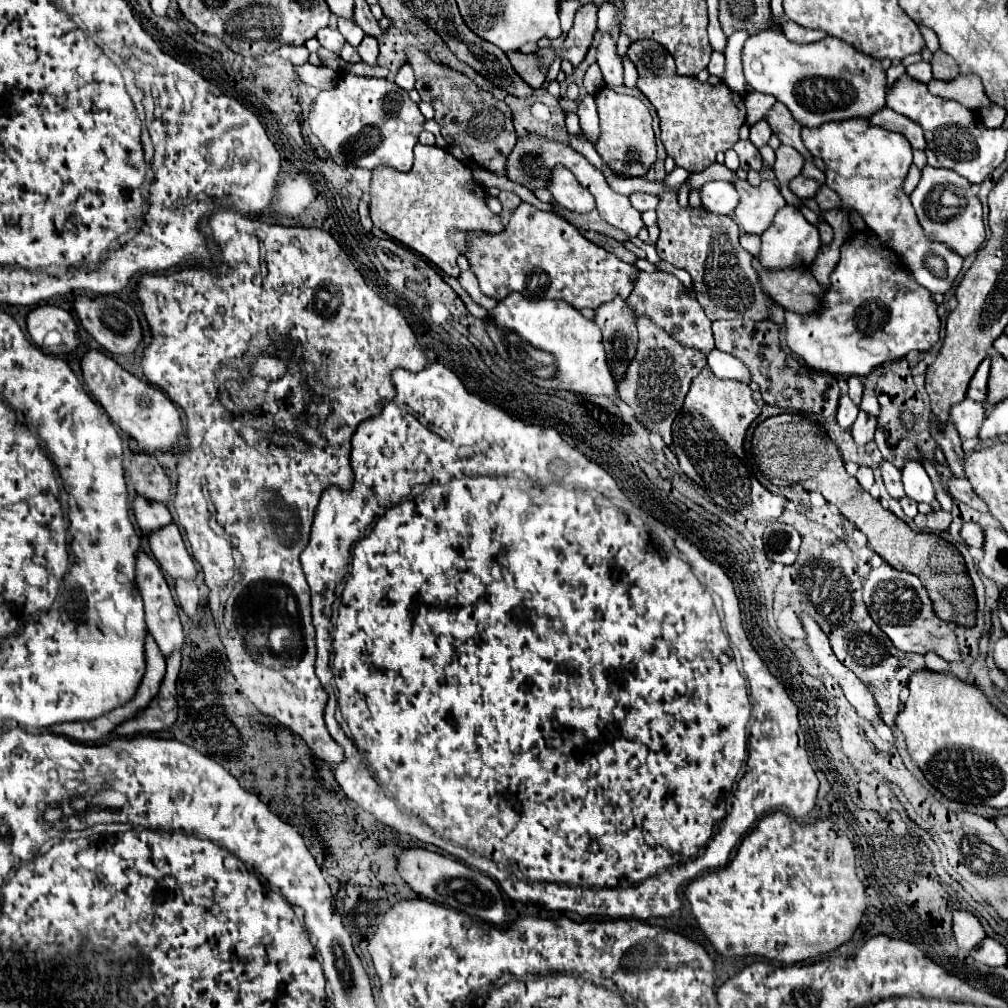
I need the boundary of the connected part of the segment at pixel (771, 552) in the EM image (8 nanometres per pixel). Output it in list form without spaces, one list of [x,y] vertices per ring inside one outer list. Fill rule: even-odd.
[[[773,521],[767,525],[767,529],[763,533],[763,545],[765,545],[767,557],[773,563],[793,565],[797,559],[801,537],[791,525],[783,525],[779,521]]]

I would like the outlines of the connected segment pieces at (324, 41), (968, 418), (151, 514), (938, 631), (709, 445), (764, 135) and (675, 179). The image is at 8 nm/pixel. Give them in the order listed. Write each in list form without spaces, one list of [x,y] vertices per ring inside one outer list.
[[[329,27],[319,29],[319,31],[317,31],[317,39],[319,39],[319,43],[321,43],[325,49],[329,49],[329,51],[333,51],[333,53],[339,53],[341,47],[343,47],[343,43],[345,43],[343,35],[341,35],[339,31],[335,31],[335,29],[329,29]]]
[[[965,399],[963,403],[951,407],[951,423],[955,425],[961,439],[979,439],[983,421],[985,421],[983,403]]]
[[[137,497],[133,501],[133,509],[135,509],[137,525],[145,535],[149,535],[151,531],[157,531],[173,521],[169,509],[163,507],[163,503],[147,503],[145,499]]]
[[[883,563],[879,569],[873,569],[867,581],[863,583],[863,601],[869,609],[871,619],[893,641],[897,649],[921,655],[935,651],[939,657],[943,657],[949,663],[961,661],[955,633],[947,627],[945,621],[935,617],[931,599],[915,575],[897,571],[891,565]]]
[[[705,367],[691,381],[685,405],[673,423],[673,449],[681,471],[699,487],[703,487],[721,509],[729,513],[741,513],[751,521],[771,521],[781,517],[787,499],[769,493],[757,481],[755,471],[743,453],[745,431],[759,413],[761,407],[753,401],[749,385],[731,379],[719,379]]]
[[[759,121],[751,127],[751,143],[755,147],[763,147],[769,143],[769,137],[771,137],[771,127],[767,121]]]
[[[675,167],[675,171],[673,171],[673,173],[669,173],[669,177],[665,177],[665,183],[667,183],[667,185],[671,185],[671,187],[679,187],[687,177],[689,177],[689,173],[687,173],[685,169]]]

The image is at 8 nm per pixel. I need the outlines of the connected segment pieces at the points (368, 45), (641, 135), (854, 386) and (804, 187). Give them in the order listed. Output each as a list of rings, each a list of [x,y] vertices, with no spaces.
[[[369,35],[363,39],[363,43],[357,47],[361,61],[367,65],[377,65],[377,57],[379,57],[379,43],[377,39],[371,39]]]
[[[609,87],[595,93],[595,103],[599,109],[601,133],[595,141],[595,149],[605,161],[605,165],[621,177],[645,177],[645,173],[657,161],[657,145],[651,127],[651,113],[645,103],[631,95],[621,95]]]
[[[849,377],[847,383],[849,383],[849,397],[851,397],[851,401],[855,405],[859,405],[861,403],[861,395],[863,395],[863,385],[861,385],[859,377]]]
[[[797,175],[795,179],[791,179],[789,187],[791,187],[791,191],[793,191],[797,197],[801,197],[801,199],[809,199],[809,197],[813,197],[813,195],[819,191],[821,185],[819,185],[819,181],[815,181],[815,179]]]

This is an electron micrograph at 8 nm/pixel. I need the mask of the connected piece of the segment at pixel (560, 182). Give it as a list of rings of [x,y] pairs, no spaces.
[[[557,167],[557,171],[553,173],[549,191],[555,197],[557,205],[569,211],[575,211],[575,213],[595,211],[595,197],[585,187],[581,187],[575,175],[565,167]]]

